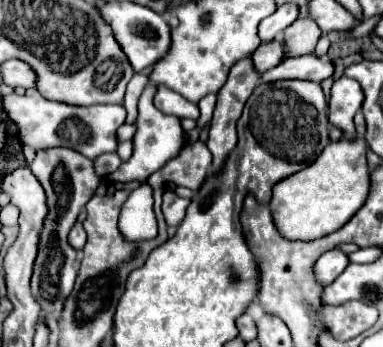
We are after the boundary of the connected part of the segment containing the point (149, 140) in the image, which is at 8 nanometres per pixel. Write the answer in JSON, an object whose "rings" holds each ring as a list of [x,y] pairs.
{"rings":[[[144,92],[140,96],[138,120],[136,120],[138,130],[136,130],[136,136],[134,136],[134,154],[114,174],[108,176],[110,180],[116,180],[116,182],[130,182],[130,180],[144,182],[152,172],[160,170],[172,156],[176,156],[184,148],[184,130],[180,126],[180,120],[176,116],[162,116],[162,112],[158,108],[154,108],[152,96],[154,96],[154,92]]]}

